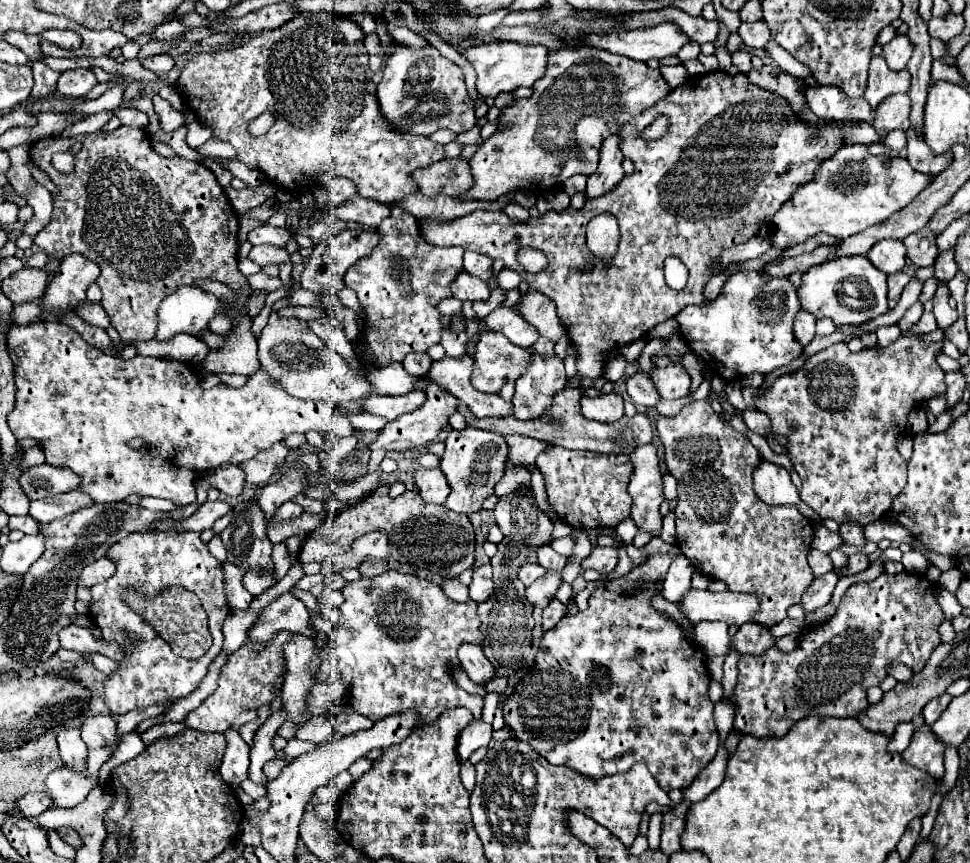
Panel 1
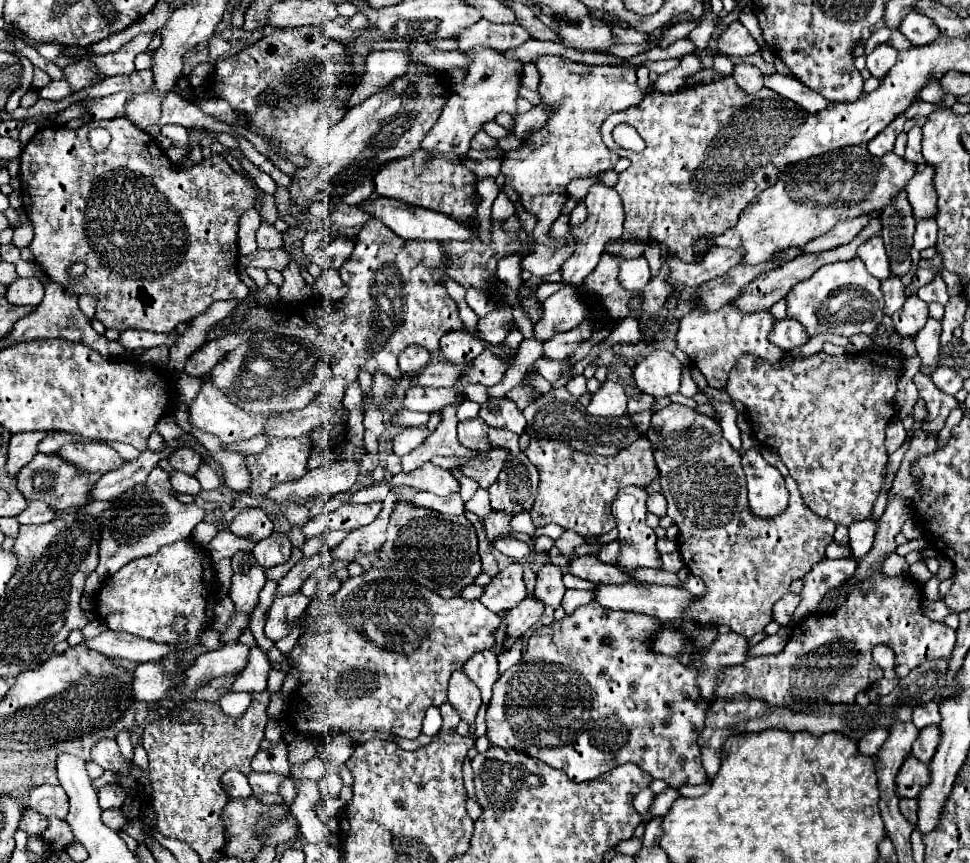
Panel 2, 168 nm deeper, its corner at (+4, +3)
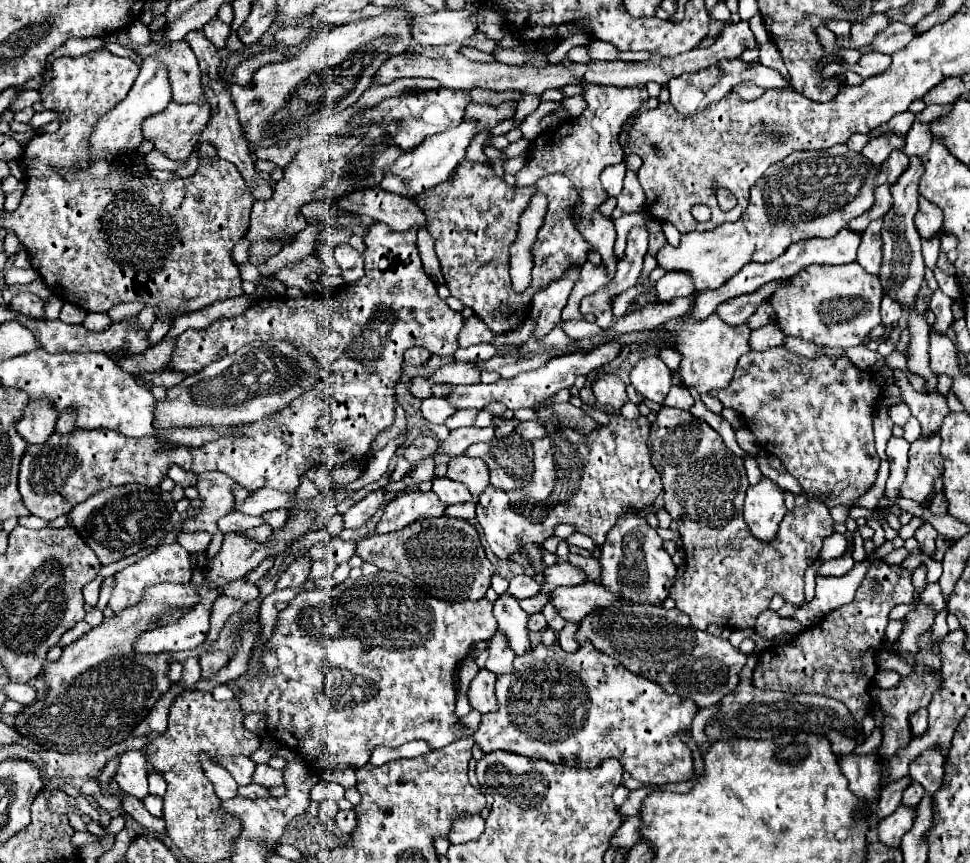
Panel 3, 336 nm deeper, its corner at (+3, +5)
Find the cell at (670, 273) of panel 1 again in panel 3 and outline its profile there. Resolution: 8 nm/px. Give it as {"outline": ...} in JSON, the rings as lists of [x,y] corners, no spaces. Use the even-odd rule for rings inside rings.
{"outline":[[[711,314],[703,322],[669,320],[665,328],[671,330],[675,344],[683,356],[673,376],[677,376],[685,388],[695,388],[699,394],[707,394],[711,390],[723,390],[725,386],[729,386],[729,378],[733,378],[739,358],[751,350],[749,348],[751,330],[747,328],[747,324],[727,326],[717,314]]]}

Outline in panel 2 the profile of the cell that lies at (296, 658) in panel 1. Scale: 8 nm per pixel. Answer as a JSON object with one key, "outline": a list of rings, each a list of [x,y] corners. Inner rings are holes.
{"outline":[[[300,592],[292,594],[292,596],[284,596],[284,598],[276,598],[272,608],[270,608],[270,616],[266,622],[266,636],[270,640],[282,640],[284,636],[290,634],[290,624],[298,624],[306,606],[310,604],[310,598],[302,596]]]}

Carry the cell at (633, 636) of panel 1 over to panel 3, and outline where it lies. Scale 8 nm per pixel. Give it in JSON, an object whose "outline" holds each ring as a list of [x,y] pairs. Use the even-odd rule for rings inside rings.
{"outline":[[[589,642],[575,654],[569,654],[555,644],[549,648],[539,644],[529,654],[517,656],[513,672],[497,678],[495,694],[499,700],[499,712],[485,714],[477,732],[471,736],[483,754],[505,750],[573,768],[595,768],[605,758],[617,758],[635,780],[647,786],[683,782],[693,774],[691,750],[679,740],[677,732],[691,726],[697,714],[695,702],[683,700],[675,694],[665,694],[661,686],[629,672],[617,660],[597,652]]]}

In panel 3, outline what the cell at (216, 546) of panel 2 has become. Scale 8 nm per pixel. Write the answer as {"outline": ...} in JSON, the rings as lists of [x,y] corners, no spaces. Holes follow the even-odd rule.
{"outline":[[[203,472],[197,476],[197,492],[203,500],[203,506],[193,518],[187,518],[181,524],[181,532],[197,532],[207,530],[209,534],[217,534],[217,520],[227,514],[227,510],[233,510],[233,494],[231,486],[235,482],[221,474],[221,472]]]}

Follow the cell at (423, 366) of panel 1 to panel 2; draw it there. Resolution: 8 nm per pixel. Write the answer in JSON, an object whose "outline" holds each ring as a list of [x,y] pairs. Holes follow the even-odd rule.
{"outline":[[[406,348],[400,358],[398,358],[398,368],[402,374],[412,374],[412,372],[418,372],[422,370],[430,360],[430,352],[424,350],[424,348]]]}

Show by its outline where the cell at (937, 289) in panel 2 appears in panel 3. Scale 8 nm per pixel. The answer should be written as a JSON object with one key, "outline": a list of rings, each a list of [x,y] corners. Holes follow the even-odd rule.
{"outline":[[[935,290],[931,296],[931,312],[937,316],[935,324],[931,326],[933,334],[945,334],[953,322],[953,314],[951,314],[951,304],[953,300],[949,296],[945,296],[941,290]]]}

